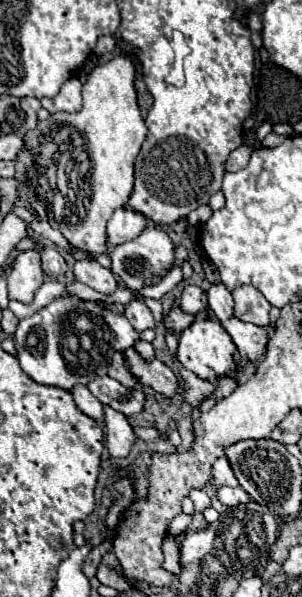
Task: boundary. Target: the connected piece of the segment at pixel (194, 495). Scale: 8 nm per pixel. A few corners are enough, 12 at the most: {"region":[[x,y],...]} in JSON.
{"region":[[191,490],[189,498],[195,512],[211,506],[211,500],[203,490]]}

